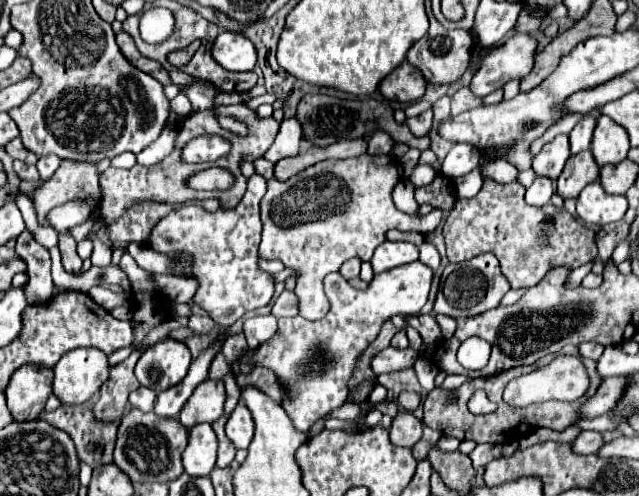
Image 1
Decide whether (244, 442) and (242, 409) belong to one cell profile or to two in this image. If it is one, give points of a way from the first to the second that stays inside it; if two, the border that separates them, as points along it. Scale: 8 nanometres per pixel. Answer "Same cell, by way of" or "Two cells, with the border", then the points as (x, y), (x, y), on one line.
Same cell, by way of (236, 422)

